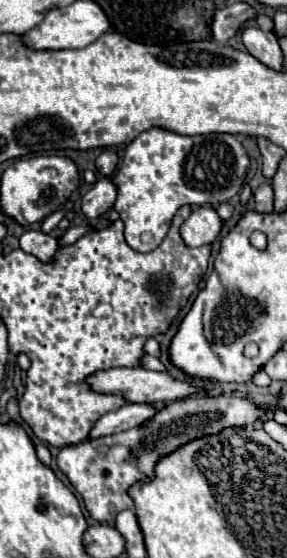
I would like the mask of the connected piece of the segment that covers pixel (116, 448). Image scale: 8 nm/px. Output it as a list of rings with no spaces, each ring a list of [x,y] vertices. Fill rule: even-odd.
[[[223,395],[179,399],[161,407],[155,419],[149,419],[135,429],[63,447],[57,455],[57,465],[81,495],[89,515],[99,523],[113,523],[117,513],[121,513],[123,509],[133,509],[133,499],[129,497],[127,489],[137,481],[153,477],[155,463],[163,455],[169,455],[191,439],[219,433],[225,427],[251,427],[261,417],[263,413],[249,399]]]

